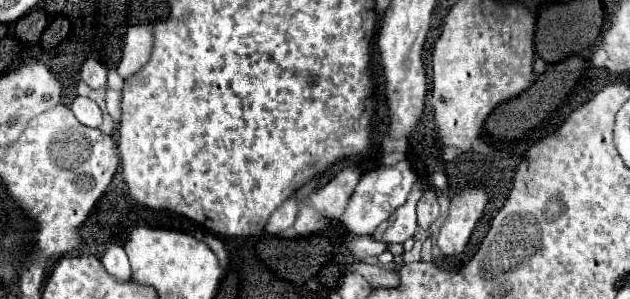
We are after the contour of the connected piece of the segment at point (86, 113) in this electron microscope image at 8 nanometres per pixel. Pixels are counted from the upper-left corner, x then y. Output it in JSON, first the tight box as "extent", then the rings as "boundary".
{"extent":[71,96,101,128],"boundary":[[[81,96],[75,98],[73,104],[71,104],[71,110],[81,124],[85,124],[89,128],[101,126],[101,110],[91,98],[81,98]]]}

